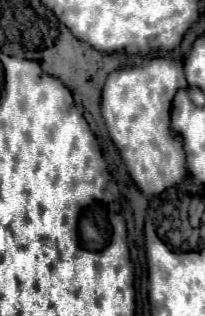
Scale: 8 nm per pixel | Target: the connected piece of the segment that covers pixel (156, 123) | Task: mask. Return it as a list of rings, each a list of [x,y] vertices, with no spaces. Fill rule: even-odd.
[[[153,59],[145,67],[129,67],[113,71],[103,87],[101,115],[111,141],[115,143],[121,159],[127,167],[131,181],[145,193],[161,195],[167,187],[181,183],[187,169],[183,157],[183,145],[179,137],[171,137],[169,131],[169,109],[179,87],[183,87],[185,75],[177,61]]]

